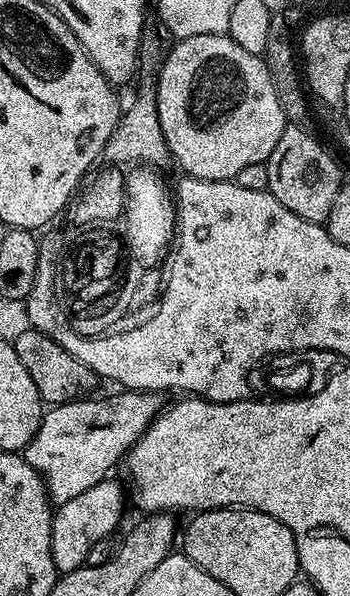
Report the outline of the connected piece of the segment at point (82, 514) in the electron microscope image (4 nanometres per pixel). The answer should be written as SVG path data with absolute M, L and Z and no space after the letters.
M113 480L100 484L92 484L88 492L80 492L80 496L61 503L54 510L52 524L52 564L56 564L59 575L72 572L86 565L88 552L92 552L92 544L101 538L109 538L115 533L118 521L122 518L122 509L128 506L128 498L124 486Z

